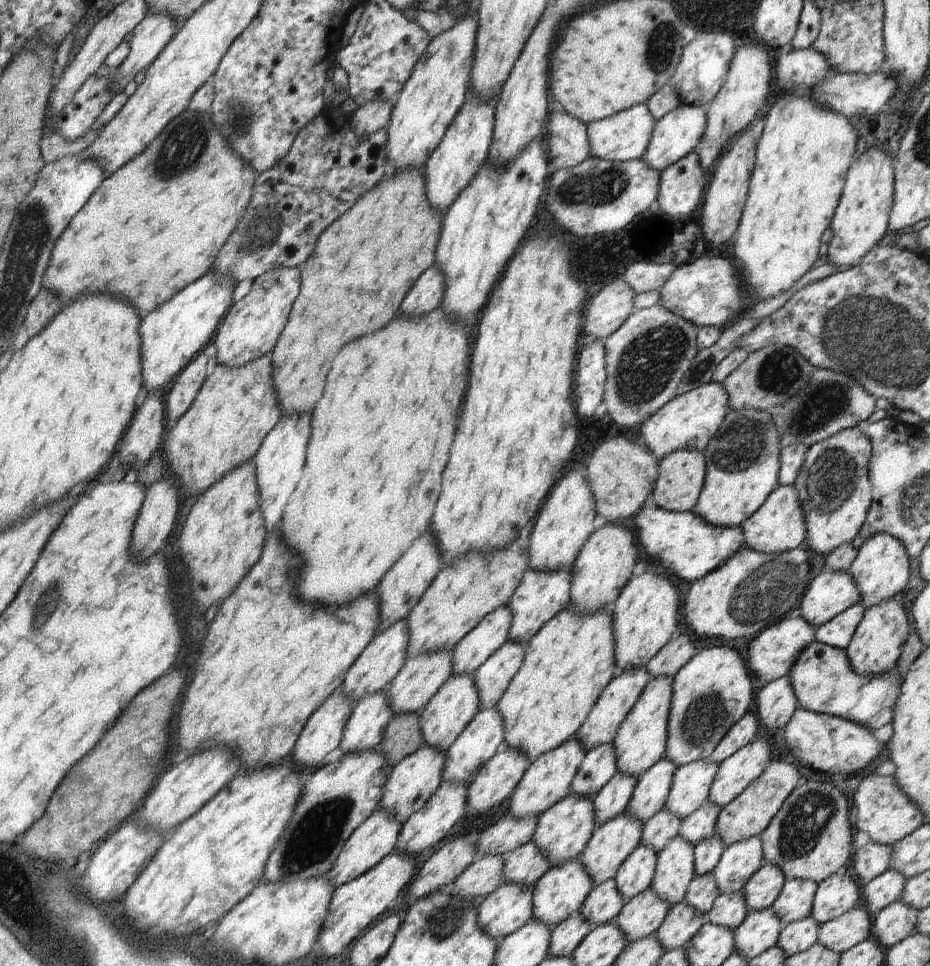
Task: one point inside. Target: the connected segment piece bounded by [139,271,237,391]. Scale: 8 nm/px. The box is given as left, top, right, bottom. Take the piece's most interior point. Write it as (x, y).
(176, 332)

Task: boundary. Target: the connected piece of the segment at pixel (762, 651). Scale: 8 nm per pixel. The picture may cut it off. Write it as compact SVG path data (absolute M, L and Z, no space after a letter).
M784 616L780 618L774 624L760 630L754 636L754 642L750 642L750 648L746 652L748 670L756 674L756 678L762 682L772 682L786 677L799 652L815 640L815 630L802 617L788 619Z

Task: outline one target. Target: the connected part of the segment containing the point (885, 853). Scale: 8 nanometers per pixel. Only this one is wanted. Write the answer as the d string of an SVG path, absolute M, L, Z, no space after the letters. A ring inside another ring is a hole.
M869 841L854 854L854 870L862 882L870 882L889 869L892 847Z

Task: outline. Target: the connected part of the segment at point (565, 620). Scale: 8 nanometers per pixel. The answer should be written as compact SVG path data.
M573 607L566 608L544 624L524 647L523 663L495 708L504 723L504 746L515 748L532 762L541 754L554 750L574 738L601 692L617 675L610 610L602 608L591 615L586 615Z

